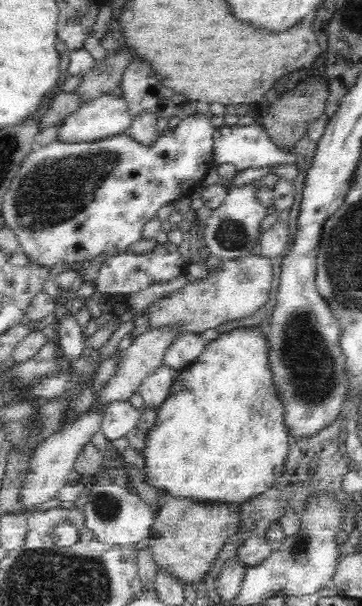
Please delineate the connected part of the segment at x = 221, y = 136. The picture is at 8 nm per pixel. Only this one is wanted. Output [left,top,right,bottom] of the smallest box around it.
[213,122,297,172]

